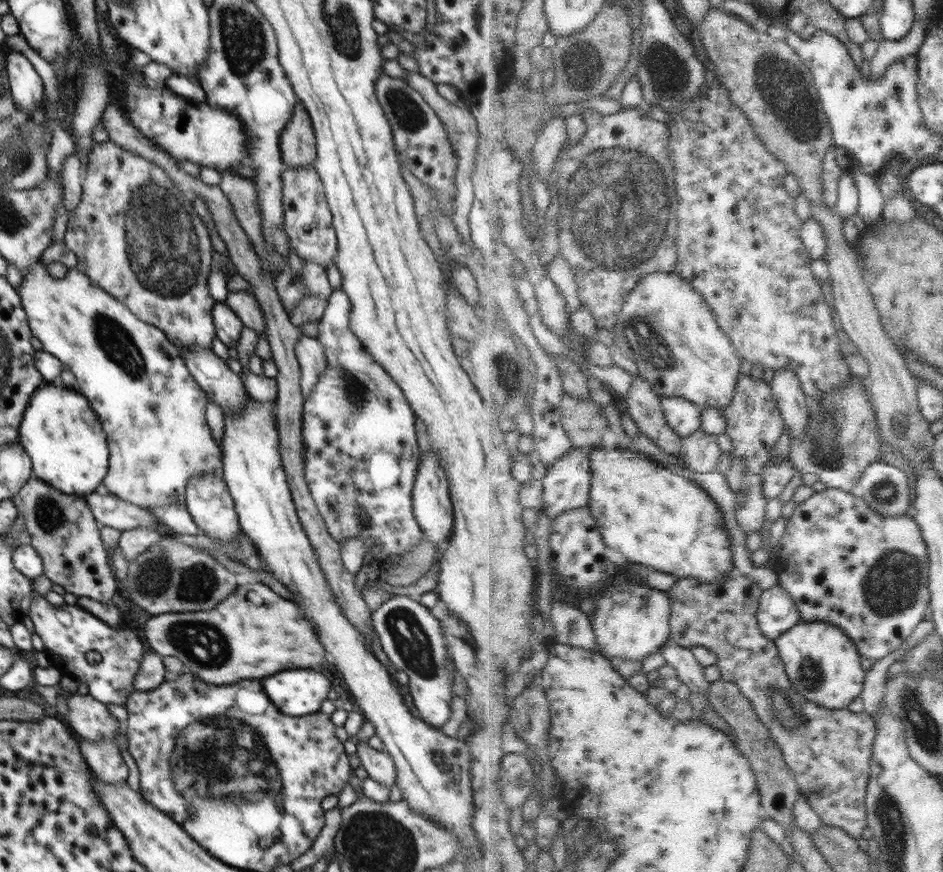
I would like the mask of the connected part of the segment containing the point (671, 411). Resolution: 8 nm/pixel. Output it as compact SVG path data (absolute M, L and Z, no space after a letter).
M683 397L663 398L663 408L669 424L682 438L703 429L703 410Z

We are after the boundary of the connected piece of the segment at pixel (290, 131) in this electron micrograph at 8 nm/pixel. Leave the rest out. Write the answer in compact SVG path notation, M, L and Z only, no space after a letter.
M298 99L292 119L286 123L286 127L280 133L282 161L288 167L296 169L308 167L308 165L314 166L317 155L316 139L308 111Z

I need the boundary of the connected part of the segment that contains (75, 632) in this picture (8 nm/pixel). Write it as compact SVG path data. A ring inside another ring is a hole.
M32 590L32 604L28 610L34 623L34 632L44 643L43 652L50 660L50 666L61 672L61 677L76 679L88 687L88 694L98 703L114 703L126 706L126 697L134 691L133 683L142 661L142 653L146 650L144 640L136 638L136 634L120 630L102 620L78 605L62 604L54 606L36 590ZM88 652L98 652L102 659L96 664L90 664L86 659Z

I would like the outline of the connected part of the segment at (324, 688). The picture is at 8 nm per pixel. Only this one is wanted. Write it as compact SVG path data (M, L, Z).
M284 670L262 680L268 698L288 716L311 715L320 711L331 683L322 672Z

